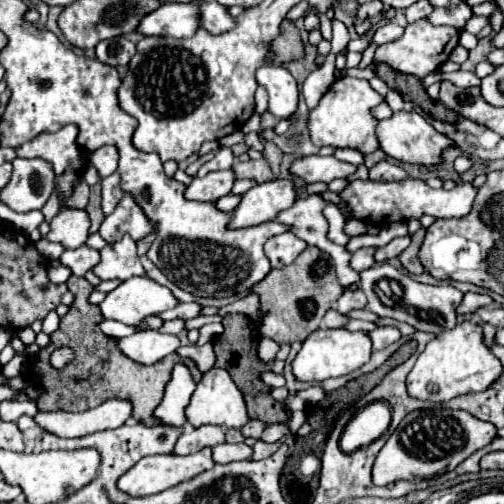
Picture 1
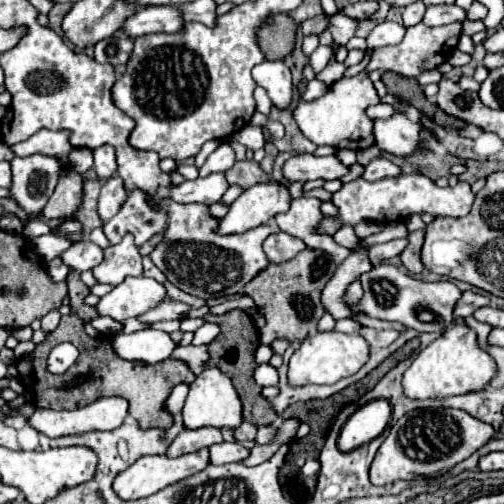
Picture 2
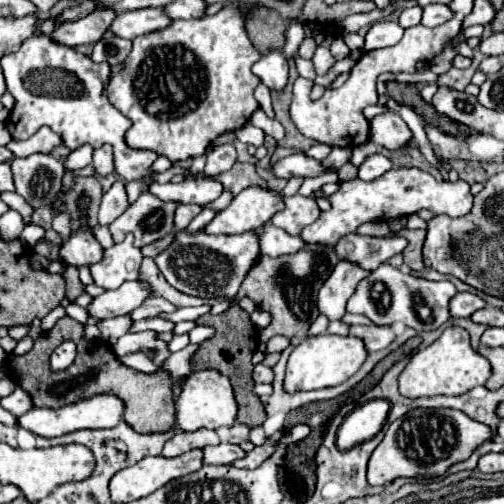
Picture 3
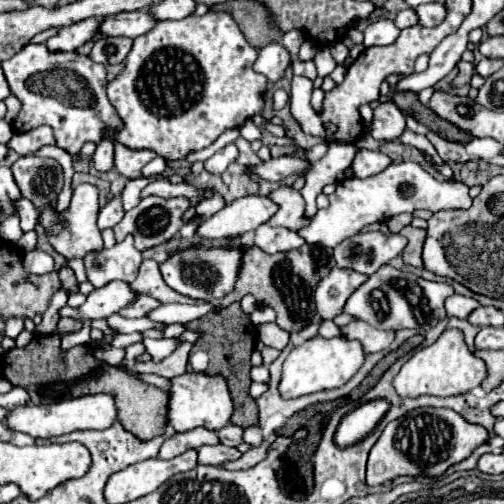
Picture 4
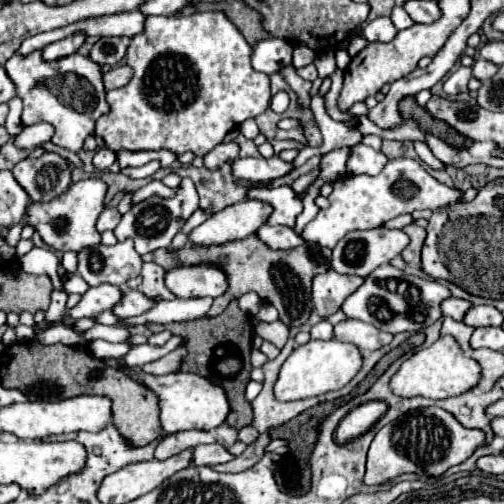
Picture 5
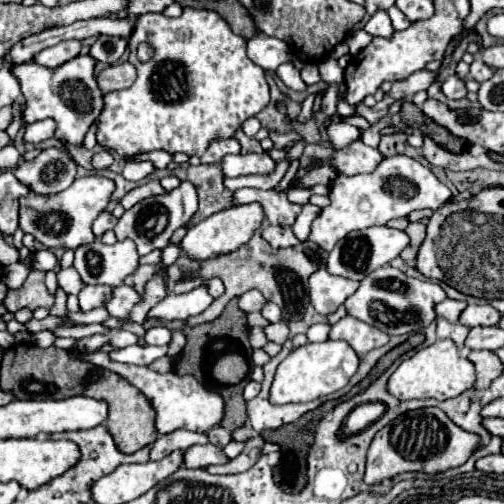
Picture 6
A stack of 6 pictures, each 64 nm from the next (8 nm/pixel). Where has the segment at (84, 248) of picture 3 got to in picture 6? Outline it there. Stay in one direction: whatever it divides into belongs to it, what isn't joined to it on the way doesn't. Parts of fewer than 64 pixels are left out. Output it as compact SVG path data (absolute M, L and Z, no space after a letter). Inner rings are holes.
M84 176L76 178L70 188L54 196L36 196L34 192L28 198L20 200L20 228L26 234L32 234L46 248L80 248L84 244L92 244L96 240L92 232L92 220L102 214L108 206L110 194L114 192L114 182L104 176Z

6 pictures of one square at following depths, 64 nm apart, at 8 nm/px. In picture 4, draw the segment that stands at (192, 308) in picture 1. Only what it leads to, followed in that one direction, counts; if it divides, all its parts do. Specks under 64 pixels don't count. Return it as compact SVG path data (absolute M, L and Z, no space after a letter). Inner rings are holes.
M140 294L132 306L120 310L120 316L124 316L124 318L142 318L142 316L146 316L148 312L156 310L158 306L162 306L160 300L156 300L156 298L148 296L148 294Z

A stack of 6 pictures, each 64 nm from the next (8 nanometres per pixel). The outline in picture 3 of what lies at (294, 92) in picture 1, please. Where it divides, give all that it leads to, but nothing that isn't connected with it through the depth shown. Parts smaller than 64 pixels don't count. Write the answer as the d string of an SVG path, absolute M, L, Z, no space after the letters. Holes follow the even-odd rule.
M268 52L254 66L252 72L274 92L282 92L288 84L288 62L282 52Z

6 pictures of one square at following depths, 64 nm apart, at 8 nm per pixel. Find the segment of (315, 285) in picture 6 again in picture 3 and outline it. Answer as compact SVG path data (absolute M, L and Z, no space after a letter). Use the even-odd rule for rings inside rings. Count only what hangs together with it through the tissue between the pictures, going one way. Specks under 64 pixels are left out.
M340 260L332 270L330 278L318 292L318 308L330 320L340 320L346 314L346 302L354 294L358 282L370 272L352 264L350 260Z

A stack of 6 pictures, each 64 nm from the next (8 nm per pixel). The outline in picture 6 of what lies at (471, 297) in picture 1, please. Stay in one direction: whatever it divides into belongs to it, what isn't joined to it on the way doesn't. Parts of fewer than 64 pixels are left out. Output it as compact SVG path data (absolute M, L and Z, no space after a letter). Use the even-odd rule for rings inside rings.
M446 298L446 300L442 300L440 304L436 304L436 314L442 316L442 318L446 318L446 320L450 320L450 322L458 322L460 312L462 312L466 306L468 306L466 302Z

